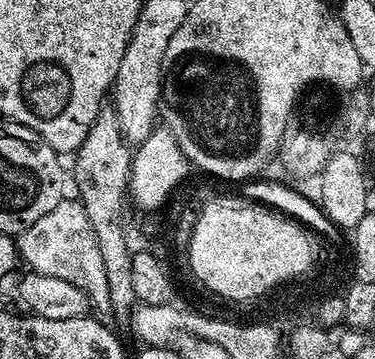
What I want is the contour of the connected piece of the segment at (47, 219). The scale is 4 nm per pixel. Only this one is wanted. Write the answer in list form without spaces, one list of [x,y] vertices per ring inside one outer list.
[[[65,199],[38,219],[18,237],[18,257],[30,267],[31,272],[42,275],[54,275],[54,279],[66,279],[66,283],[74,283],[81,289],[93,306],[107,310],[108,284],[106,283],[106,267],[102,263],[102,251],[98,251],[98,243],[94,231],[90,227],[90,219],[86,215],[83,204],[79,200]]]

